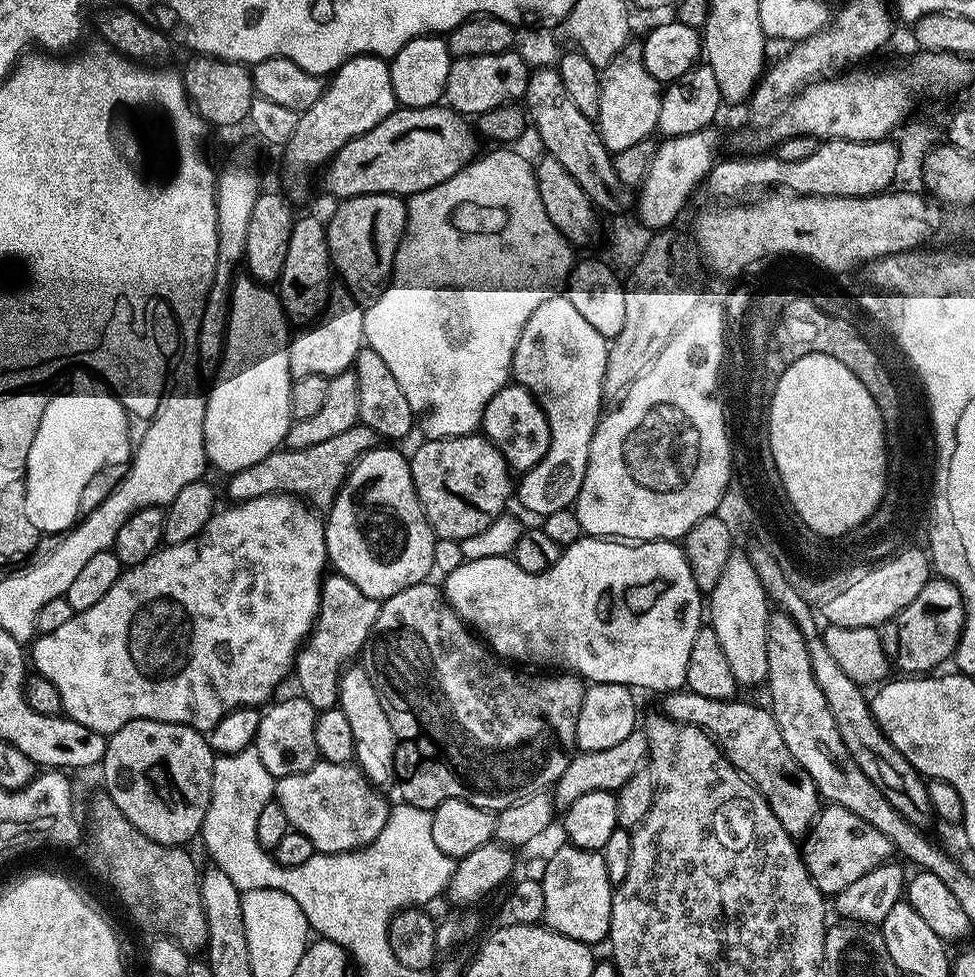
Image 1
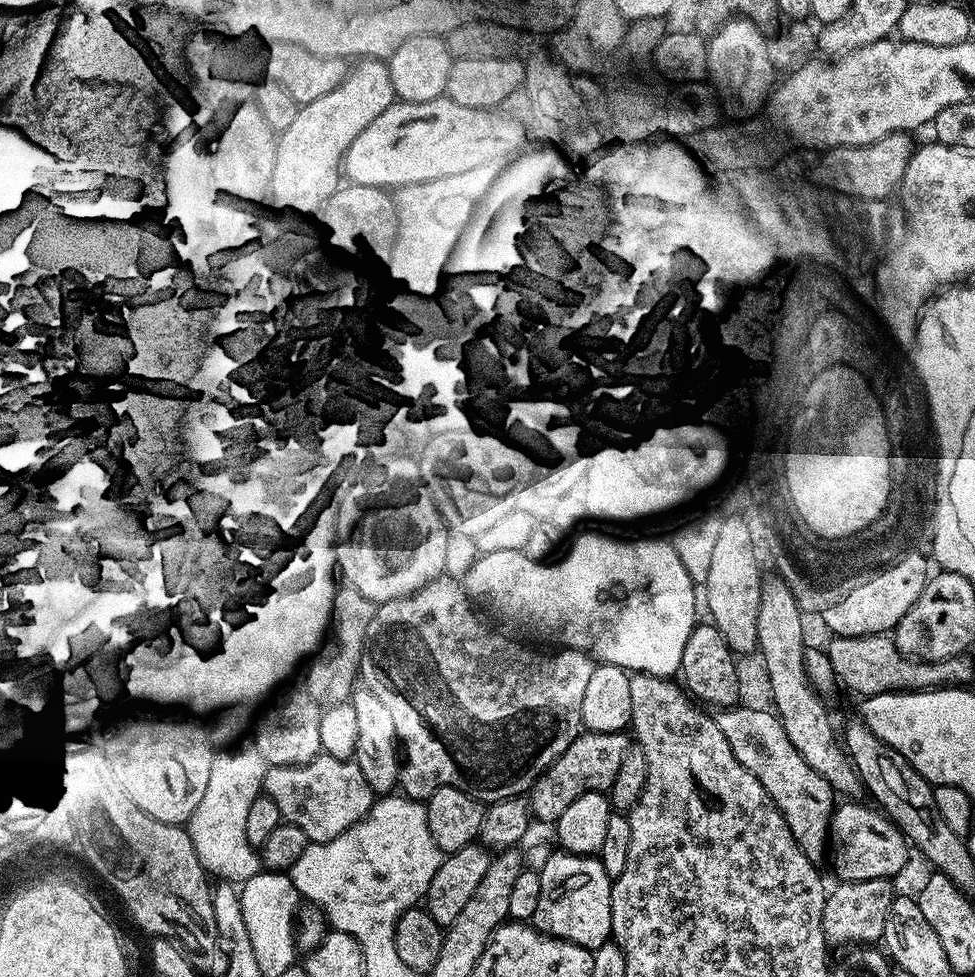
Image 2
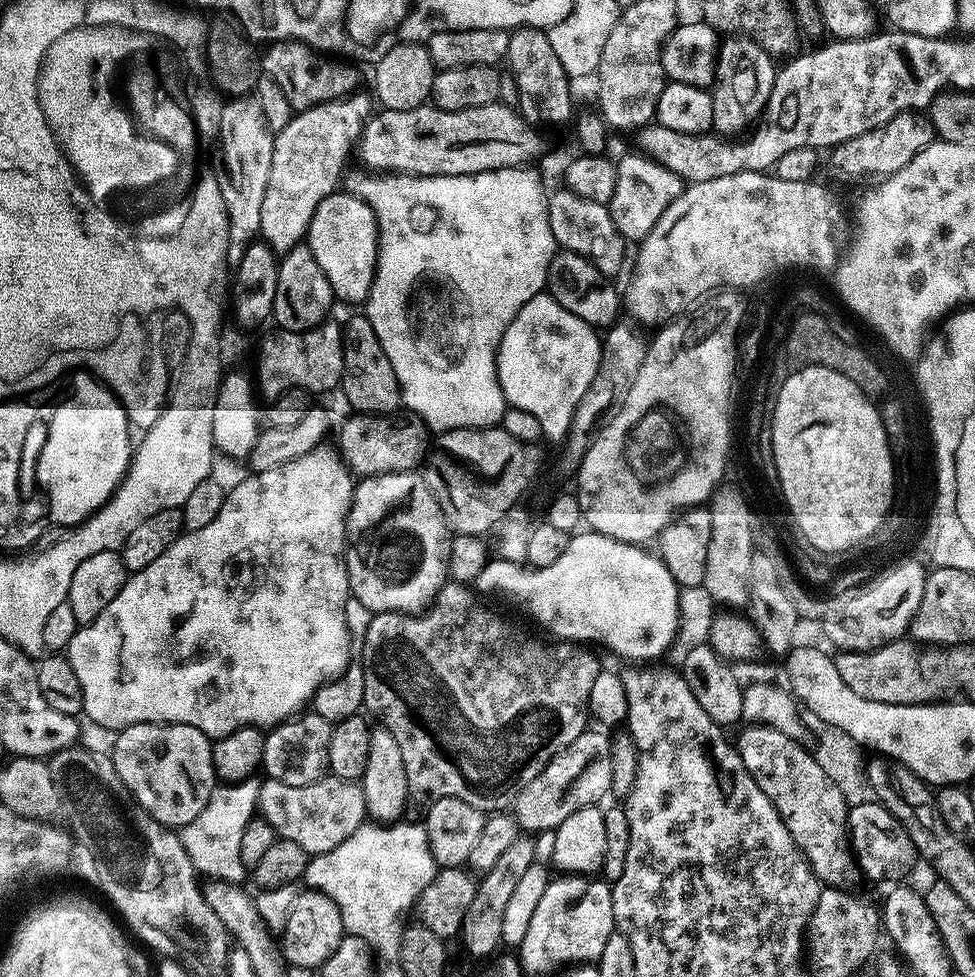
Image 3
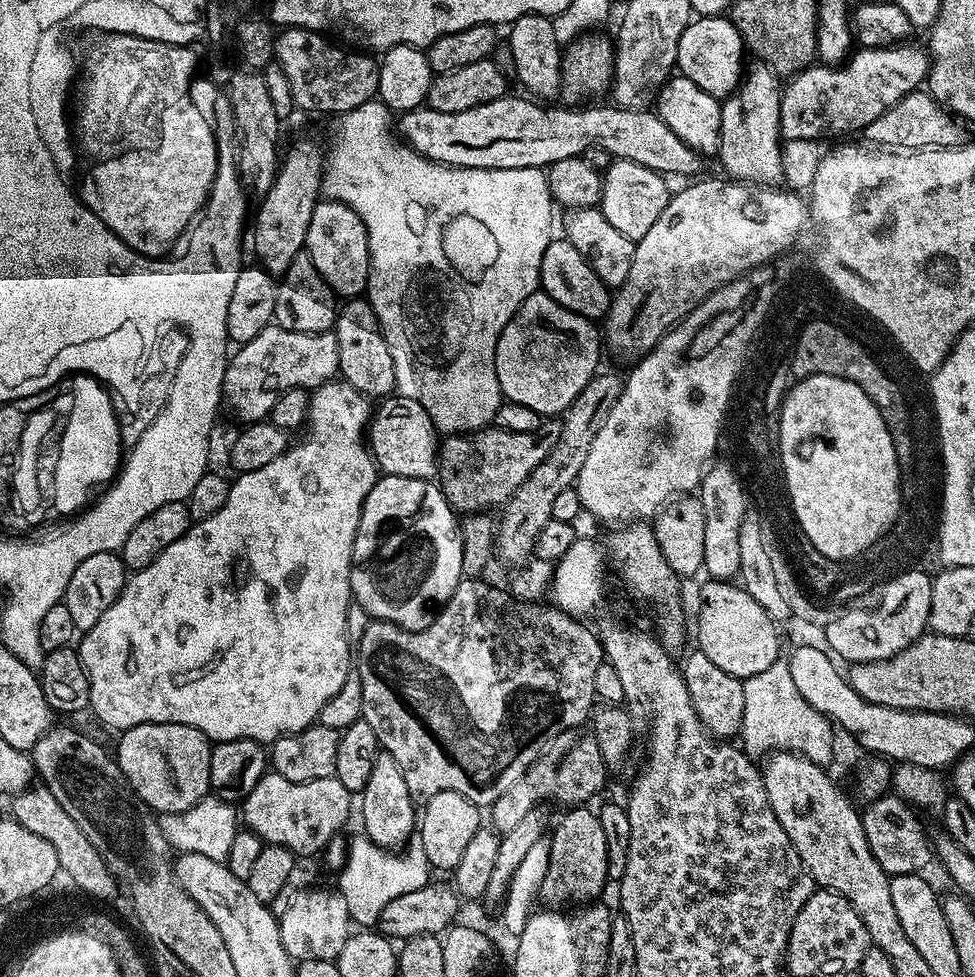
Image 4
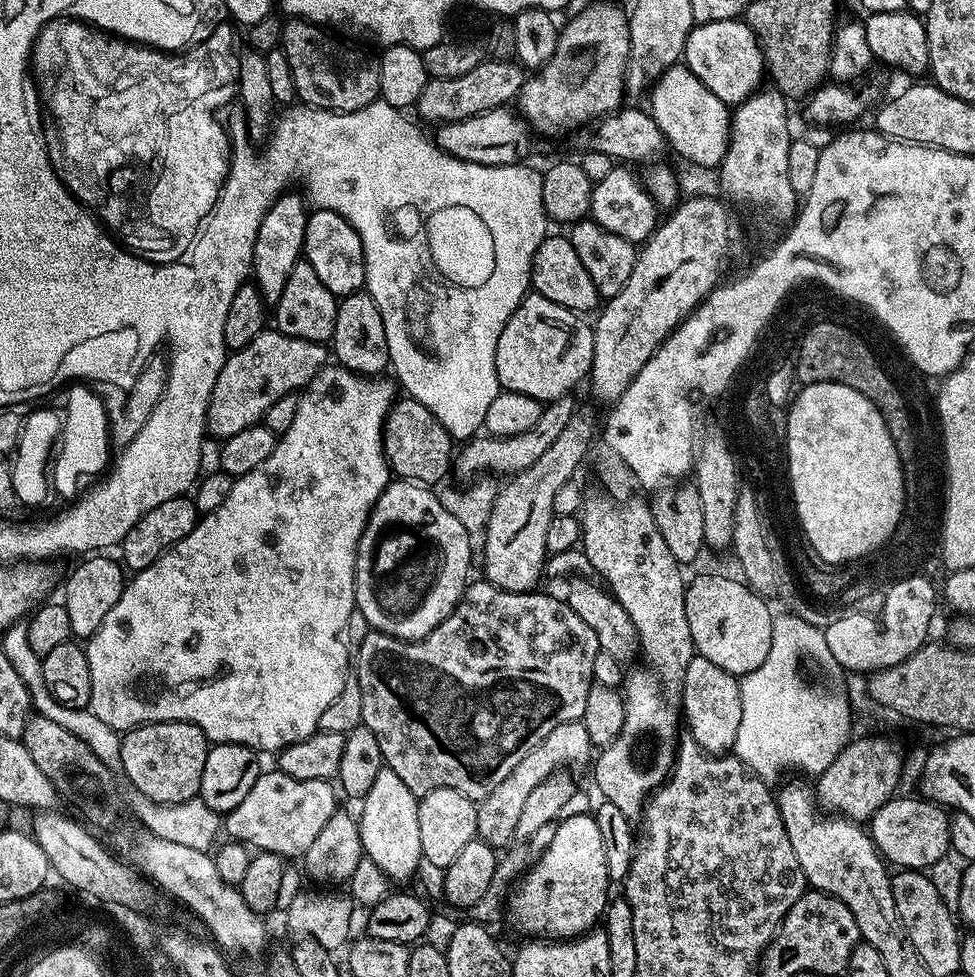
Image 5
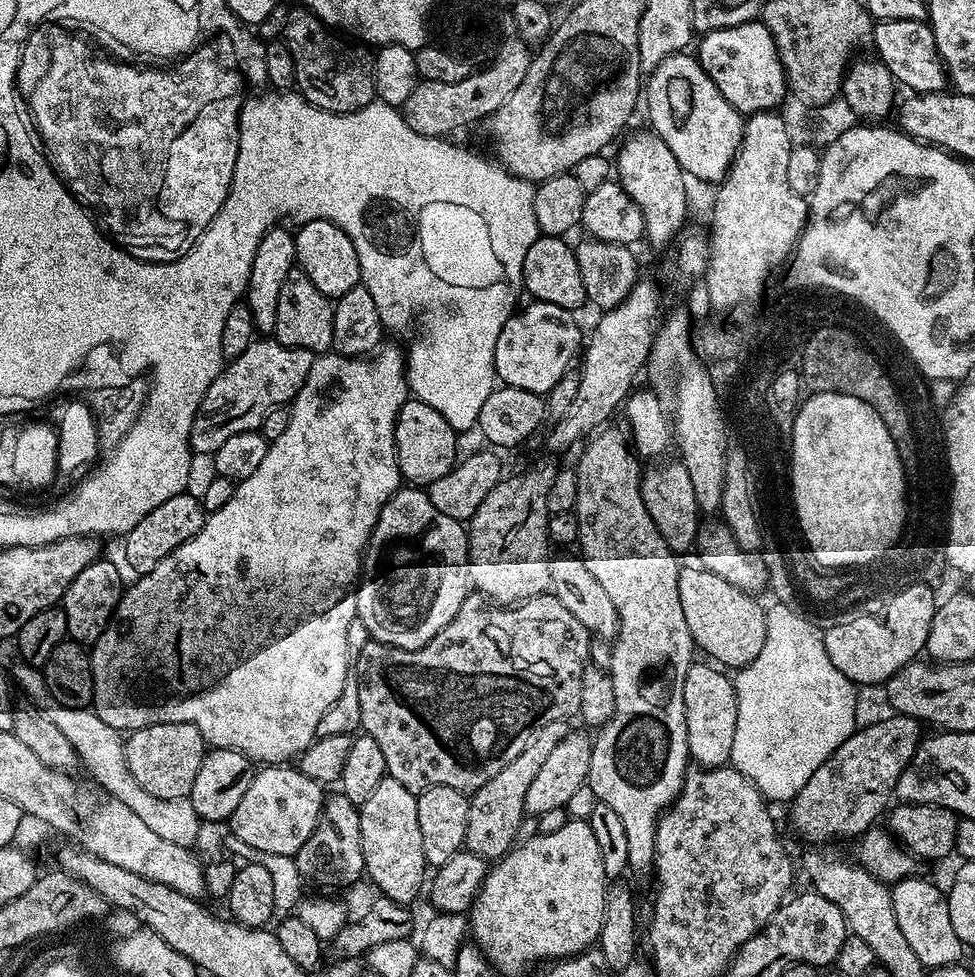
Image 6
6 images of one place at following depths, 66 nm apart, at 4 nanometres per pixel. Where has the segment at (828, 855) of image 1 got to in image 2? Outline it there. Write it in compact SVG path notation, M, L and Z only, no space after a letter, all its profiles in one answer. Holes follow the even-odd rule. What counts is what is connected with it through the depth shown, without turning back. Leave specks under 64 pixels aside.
M856 802L837 803L830 821L830 860L836 871L836 880L882 880L889 875L888 868L900 868L910 853L899 828L875 807L867 808Z

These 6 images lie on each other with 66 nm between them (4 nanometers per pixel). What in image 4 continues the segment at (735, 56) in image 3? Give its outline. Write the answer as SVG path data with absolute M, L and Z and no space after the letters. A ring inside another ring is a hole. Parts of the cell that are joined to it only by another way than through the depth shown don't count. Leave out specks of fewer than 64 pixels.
M759 62L753 63L745 71L740 87L721 103L722 126L720 127L720 150L718 161L725 168L727 175L733 180L743 180L746 184L779 185L783 181L782 172L782 137L780 134L780 93L782 91L781 77Z

